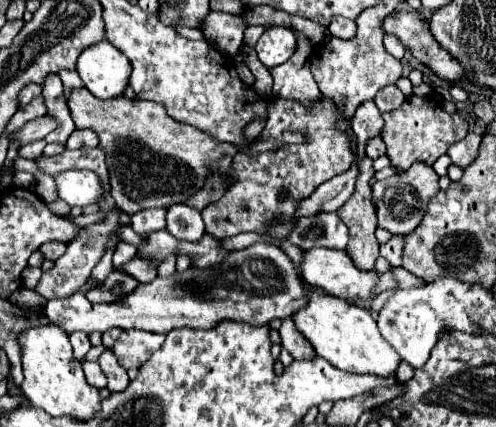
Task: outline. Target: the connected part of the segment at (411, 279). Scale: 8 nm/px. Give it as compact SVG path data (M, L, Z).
M403 267L393 269L393 273L395 273L395 277L399 277L399 287L401 287L401 289L409 289L409 287L413 287L413 285L423 285L423 283L425 283L425 281L421 281L421 279L417 279L415 275L411 275L409 271L405 271Z

